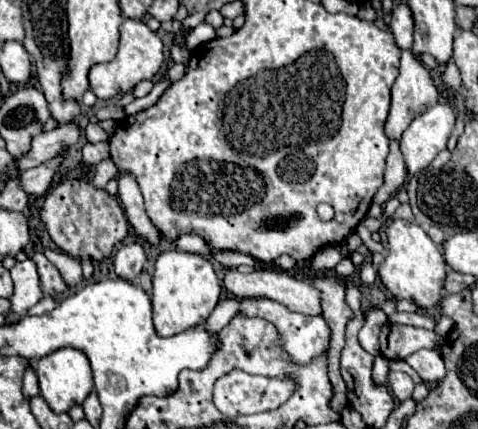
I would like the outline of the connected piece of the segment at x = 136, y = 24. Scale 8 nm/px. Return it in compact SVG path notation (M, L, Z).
M125 19L121 23L119 51L113 61L93 65L89 71L89 85L97 99L113 99L123 93L133 91L133 87L143 79L153 79L163 63L163 43L161 39L139 19Z

